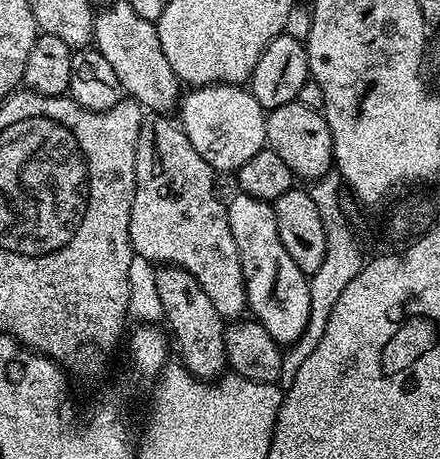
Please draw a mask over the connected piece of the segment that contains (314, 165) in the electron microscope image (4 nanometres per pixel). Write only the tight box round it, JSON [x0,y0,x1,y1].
[266,101,335,182]

